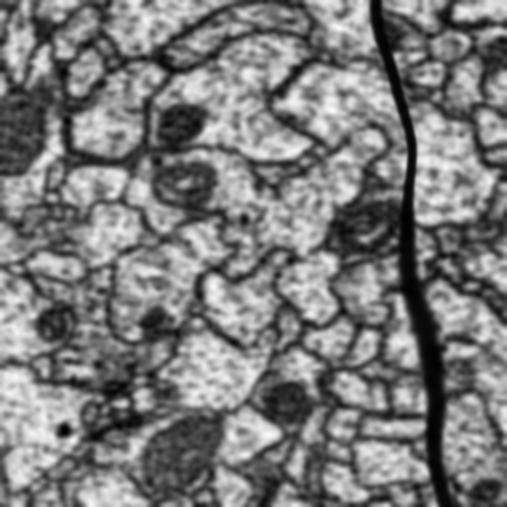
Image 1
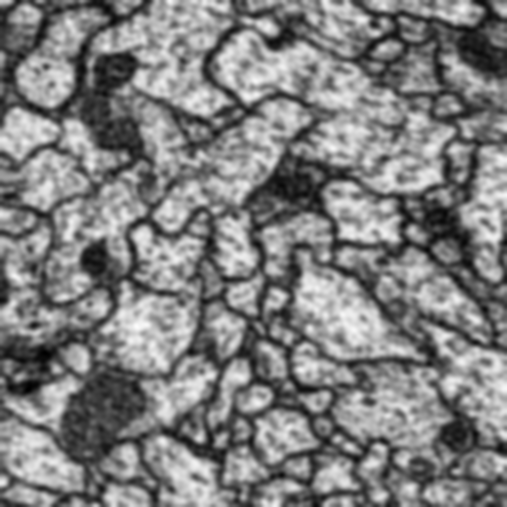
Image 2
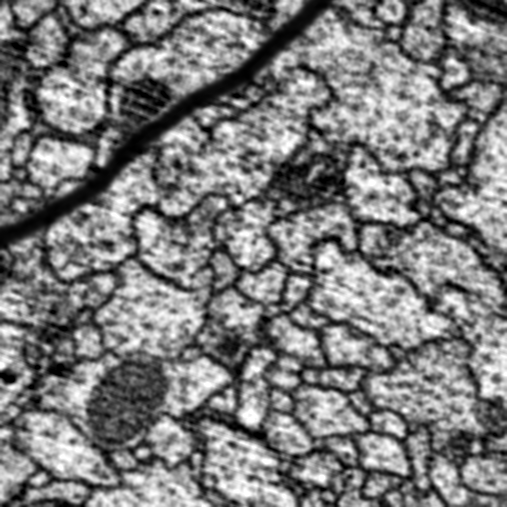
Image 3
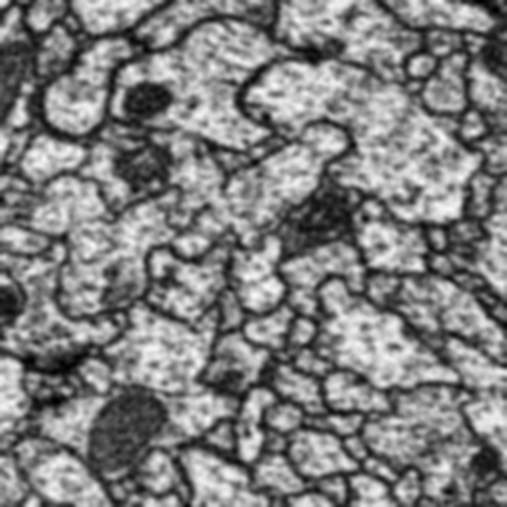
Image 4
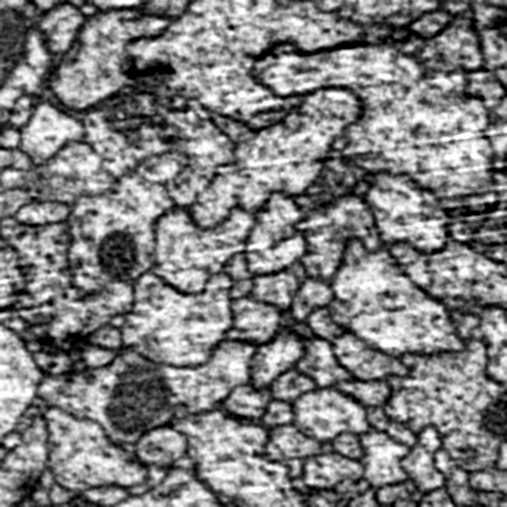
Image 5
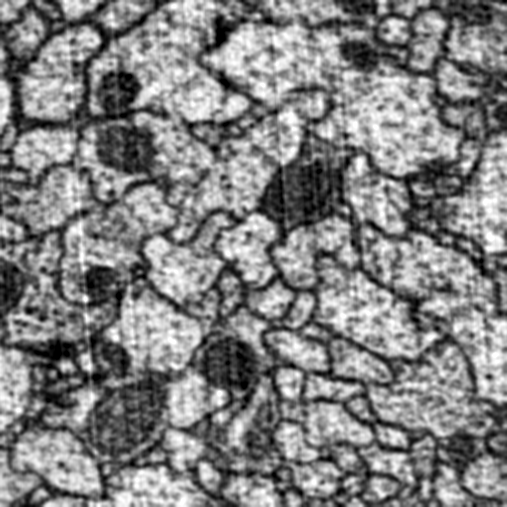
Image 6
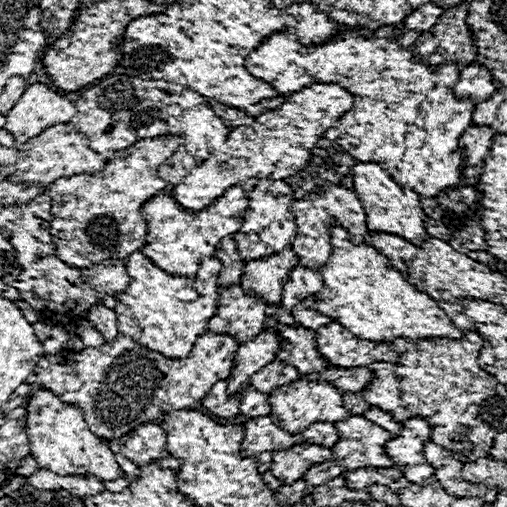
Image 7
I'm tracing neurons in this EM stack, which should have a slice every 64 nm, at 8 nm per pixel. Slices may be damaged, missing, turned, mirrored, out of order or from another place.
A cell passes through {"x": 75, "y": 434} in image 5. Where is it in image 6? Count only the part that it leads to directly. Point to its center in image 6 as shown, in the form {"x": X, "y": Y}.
{"x": 67, "y": 467}

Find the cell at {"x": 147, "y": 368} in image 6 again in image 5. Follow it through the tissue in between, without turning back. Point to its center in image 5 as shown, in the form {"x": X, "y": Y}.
{"x": 167, "y": 326}

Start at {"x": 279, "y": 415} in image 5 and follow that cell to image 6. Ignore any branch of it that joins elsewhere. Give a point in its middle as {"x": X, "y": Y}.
{"x": 293, "y": 412}

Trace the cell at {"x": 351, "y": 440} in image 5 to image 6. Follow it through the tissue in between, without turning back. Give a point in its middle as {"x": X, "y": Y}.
{"x": 345, "y": 455}

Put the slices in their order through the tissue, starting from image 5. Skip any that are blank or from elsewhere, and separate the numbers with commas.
5, 7, 2, 4, 3, 1, 6

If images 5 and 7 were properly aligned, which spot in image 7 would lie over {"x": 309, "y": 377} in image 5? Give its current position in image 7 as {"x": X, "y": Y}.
{"x": 289, "y": 367}

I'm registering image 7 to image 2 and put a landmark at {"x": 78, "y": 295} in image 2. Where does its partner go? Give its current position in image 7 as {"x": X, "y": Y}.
{"x": 93, "y": 264}

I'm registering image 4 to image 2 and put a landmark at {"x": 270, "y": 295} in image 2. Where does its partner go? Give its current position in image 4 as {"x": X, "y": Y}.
{"x": 299, "y": 326}

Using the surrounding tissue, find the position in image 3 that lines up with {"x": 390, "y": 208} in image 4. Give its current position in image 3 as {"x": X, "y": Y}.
{"x": 382, "y": 161}

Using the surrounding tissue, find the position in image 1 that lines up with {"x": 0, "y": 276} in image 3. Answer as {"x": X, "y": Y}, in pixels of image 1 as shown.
{"x": 63, "y": 338}

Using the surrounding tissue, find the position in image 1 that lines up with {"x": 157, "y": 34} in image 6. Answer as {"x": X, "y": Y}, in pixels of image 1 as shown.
{"x": 216, "y": 72}

